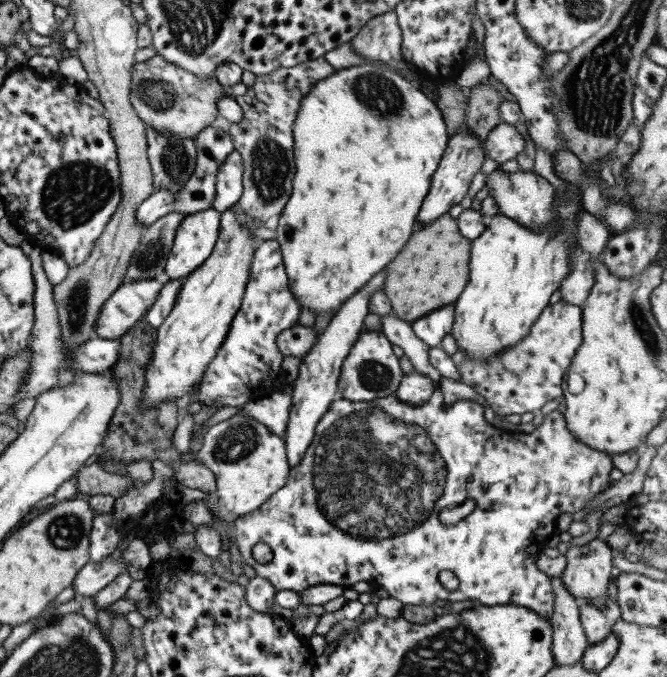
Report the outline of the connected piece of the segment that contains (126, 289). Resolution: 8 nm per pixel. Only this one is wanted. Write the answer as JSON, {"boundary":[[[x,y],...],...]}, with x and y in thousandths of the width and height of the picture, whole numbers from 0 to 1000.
{"boundary":[[[195,414],[181,418],[166,437],[151,451],[148,464],[142,471],[139,484],[145,499],[177,501],[210,467],[219,464],[231,448],[243,419],[226,414]]]}

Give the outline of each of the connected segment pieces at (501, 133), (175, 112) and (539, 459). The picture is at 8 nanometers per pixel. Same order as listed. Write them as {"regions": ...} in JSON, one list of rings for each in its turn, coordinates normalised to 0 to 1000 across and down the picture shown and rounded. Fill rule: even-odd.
{"regions":[[[[748,180],[732,195],[723,210],[724,230],[742,236],[750,244],[759,236],[772,233],[781,225],[784,213],[787,208],[772,194],[769,183]]],[[[232,78],[220,89],[198,95],[193,154],[216,183],[228,186],[238,198],[289,207],[325,171],[325,149],[337,142],[334,131],[322,114],[297,117]]],[[[652,570],[643,588],[625,600],[601,594],[591,582],[544,594],[526,594],[505,588],[489,603],[486,613],[471,631],[471,647],[466,650],[463,662],[466,662],[466,668],[472,662],[472,671],[463,671],[463,662],[460,662],[448,687],[433,694],[430,709],[417,727],[403,733],[396,744],[391,744],[391,749],[382,750],[382,755],[372,761],[364,759],[364,762],[348,765],[360,821],[370,836],[376,836],[382,842],[384,851],[391,851],[400,857],[414,874],[448,876],[457,869],[475,863],[499,863],[511,869],[526,869],[534,860],[550,860],[556,871],[562,867],[571,867],[577,870],[583,882],[598,886],[604,894],[648,897],[651,886],[667,886],[678,891],[703,886],[703,880],[709,880],[708,888],[712,892],[733,895],[769,891],[801,901],[816,914],[825,914],[832,879],[829,879],[829,870],[823,864],[823,854],[802,838],[805,821],[820,806],[823,792],[832,789],[829,773],[835,770],[840,759],[868,756],[883,744],[879,742],[885,736],[916,718],[913,715],[913,700],[918,694],[915,674],[904,671],[904,668],[892,668],[886,662],[874,659],[871,651],[861,648],[850,632],[844,612],[834,606],[826,607],[814,616],[811,626],[795,640],[784,640],[774,632],[759,635],[730,625],[724,617],[723,600],[712,592],[682,592],[667,600],[664,583]],[[697,739],[708,739],[709,750],[702,762],[688,768],[688,773],[667,777],[655,768],[655,761],[664,750],[682,750]],[[385,801],[396,801],[403,806],[408,815],[405,829],[390,833],[376,823],[375,809]],[[661,842],[673,842],[688,858],[688,866],[679,874],[667,871],[655,857],[655,849]]]]}

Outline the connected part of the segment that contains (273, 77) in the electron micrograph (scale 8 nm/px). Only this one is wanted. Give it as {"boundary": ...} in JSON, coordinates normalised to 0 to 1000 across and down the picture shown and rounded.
{"boundary":[[[483,83],[454,90],[438,99],[418,99],[396,111],[382,111],[376,127],[369,129],[363,142],[348,142],[361,158],[361,177],[346,182],[342,189],[349,219],[358,225],[363,236],[363,285],[354,304],[372,321],[397,328],[405,319],[418,319],[424,304],[438,285],[441,236],[438,232],[438,183],[450,157],[450,148],[475,118],[504,105]]]}

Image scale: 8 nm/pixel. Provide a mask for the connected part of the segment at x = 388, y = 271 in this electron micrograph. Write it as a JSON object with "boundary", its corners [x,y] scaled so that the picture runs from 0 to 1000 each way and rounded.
{"boundary":[[[670,315],[619,343],[601,372],[574,396],[574,431],[586,446],[588,464],[615,479],[642,461],[682,446],[700,417],[705,357],[691,349],[684,323]]]}

